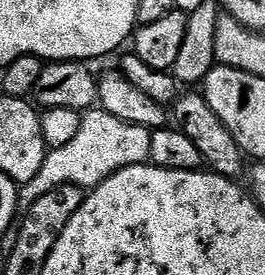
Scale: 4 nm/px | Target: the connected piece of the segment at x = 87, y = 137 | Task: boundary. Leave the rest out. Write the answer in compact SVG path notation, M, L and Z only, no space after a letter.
M90 109L82 114L79 134L60 149L49 151L43 161L43 169L39 169L39 173L20 188L20 202L28 205L39 201L43 193L51 193L51 189L59 189L59 185L92 189L117 171L149 163L152 136L150 128L119 121L119 117L111 117L111 113L100 109Z

